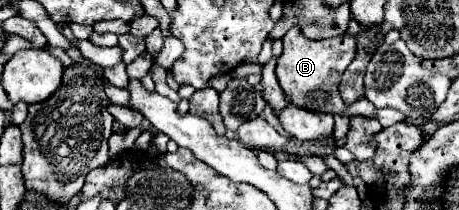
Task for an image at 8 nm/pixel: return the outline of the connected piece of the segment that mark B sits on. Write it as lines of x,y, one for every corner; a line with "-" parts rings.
293,26
283,36
283,54
277,58
277,80
287,96
289,102
293,102
299,108
307,108
313,112
329,112
347,117
361,115
377,118
381,126
393,126
397,122
405,122
405,114
393,108
375,108
367,98
357,100
350,107
343,104
341,98
333,98
337,92
337,86
341,82
341,74
349,66
349,62
355,56
355,38
353,36
337,36
329,40
309,40
303,36
303,32

